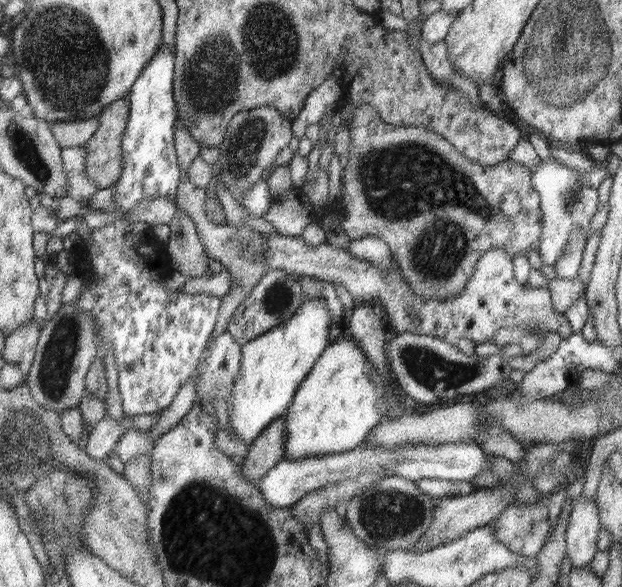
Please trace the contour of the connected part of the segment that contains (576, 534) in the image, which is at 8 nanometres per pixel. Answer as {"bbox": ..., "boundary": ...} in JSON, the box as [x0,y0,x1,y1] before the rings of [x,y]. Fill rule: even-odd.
{"bbox":[567,498,601,569],"boundary":[[[578,498],[571,511],[569,528],[567,528],[567,557],[575,569],[590,567],[593,557],[599,551],[601,511],[597,499]]]}

